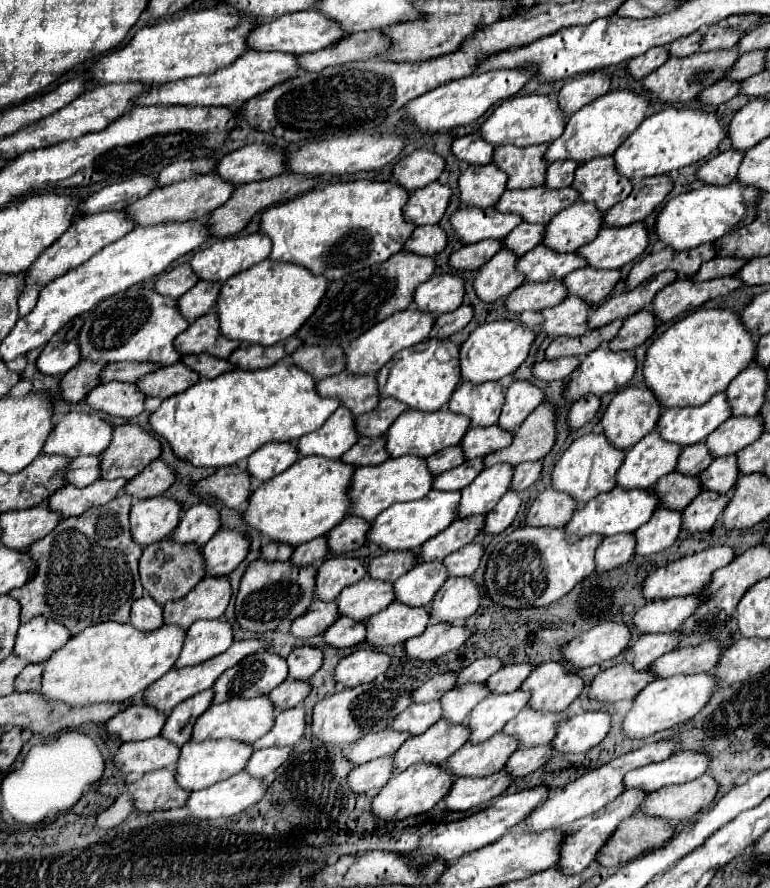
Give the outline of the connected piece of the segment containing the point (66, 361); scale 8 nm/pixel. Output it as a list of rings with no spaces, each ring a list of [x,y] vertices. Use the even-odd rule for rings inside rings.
[[[61,341],[61,343],[47,343],[43,353],[37,359],[37,367],[43,375],[65,375],[81,361],[77,341]]]

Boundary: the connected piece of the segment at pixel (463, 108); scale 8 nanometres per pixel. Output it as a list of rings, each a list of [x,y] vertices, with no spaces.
[[[495,69],[495,73],[475,73],[465,79],[455,79],[409,101],[407,119],[411,119],[423,131],[441,131],[459,125],[469,125],[475,119],[479,119],[491,105],[515,97],[533,77],[535,73],[523,73],[523,69],[507,69],[507,71]]]

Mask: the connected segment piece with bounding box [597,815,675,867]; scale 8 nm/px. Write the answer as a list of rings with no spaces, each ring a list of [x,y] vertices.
[[[635,815],[623,821],[611,835],[611,841],[597,853],[597,861],[603,867],[623,867],[645,851],[651,851],[667,843],[675,833],[675,827],[667,827],[667,821],[657,817]]]

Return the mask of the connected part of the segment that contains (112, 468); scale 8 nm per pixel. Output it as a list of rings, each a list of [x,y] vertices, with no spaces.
[[[127,423],[113,431],[111,445],[103,451],[103,479],[131,479],[161,455],[161,443],[139,425]]]

